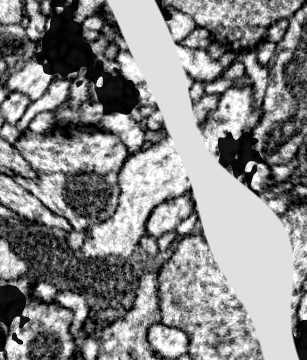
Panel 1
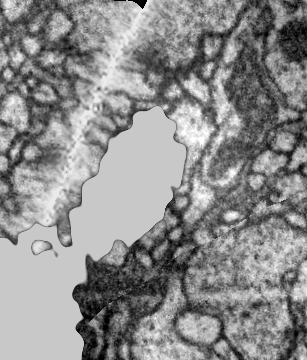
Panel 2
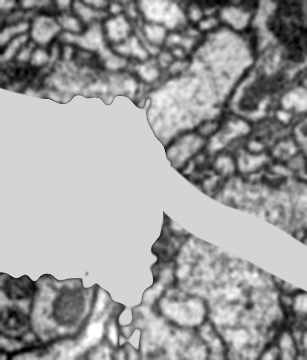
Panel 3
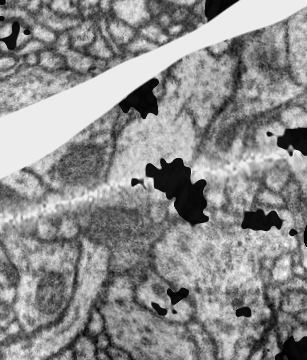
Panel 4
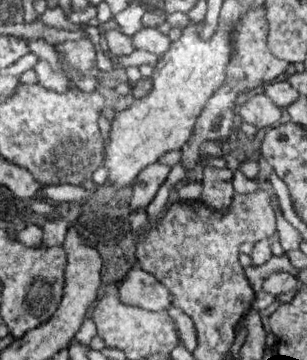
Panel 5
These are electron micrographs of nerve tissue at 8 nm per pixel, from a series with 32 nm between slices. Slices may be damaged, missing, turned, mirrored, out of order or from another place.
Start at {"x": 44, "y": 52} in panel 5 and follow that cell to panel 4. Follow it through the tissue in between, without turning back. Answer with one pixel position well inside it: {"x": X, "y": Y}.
{"x": 46, "y": 35}

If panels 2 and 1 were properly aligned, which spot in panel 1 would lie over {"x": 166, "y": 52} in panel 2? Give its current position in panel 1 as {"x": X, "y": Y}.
{"x": 230, "y": 29}

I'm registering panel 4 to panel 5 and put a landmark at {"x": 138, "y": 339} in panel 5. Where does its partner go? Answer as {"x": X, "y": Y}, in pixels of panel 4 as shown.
{"x": 150, "y": 345}

